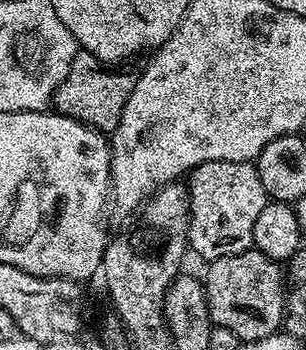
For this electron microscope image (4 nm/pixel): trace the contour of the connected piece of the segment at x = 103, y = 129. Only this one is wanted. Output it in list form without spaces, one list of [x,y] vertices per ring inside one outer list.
[[[79,51],[74,57],[68,75],[54,92],[53,108],[66,117],[76,119],[85,125],[91,125],[99,133],[107,135],[113,133],[124,111],[124,103],[128,103],[128,95],[132,95],[135,78],[133,72],[117,73],[114,69],[117,68],[107,67],[90,53]]]

